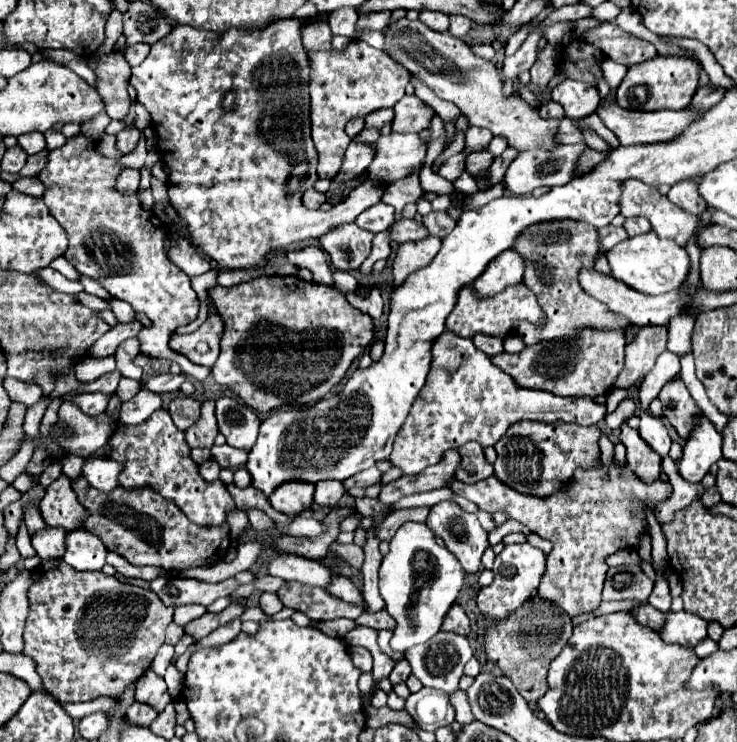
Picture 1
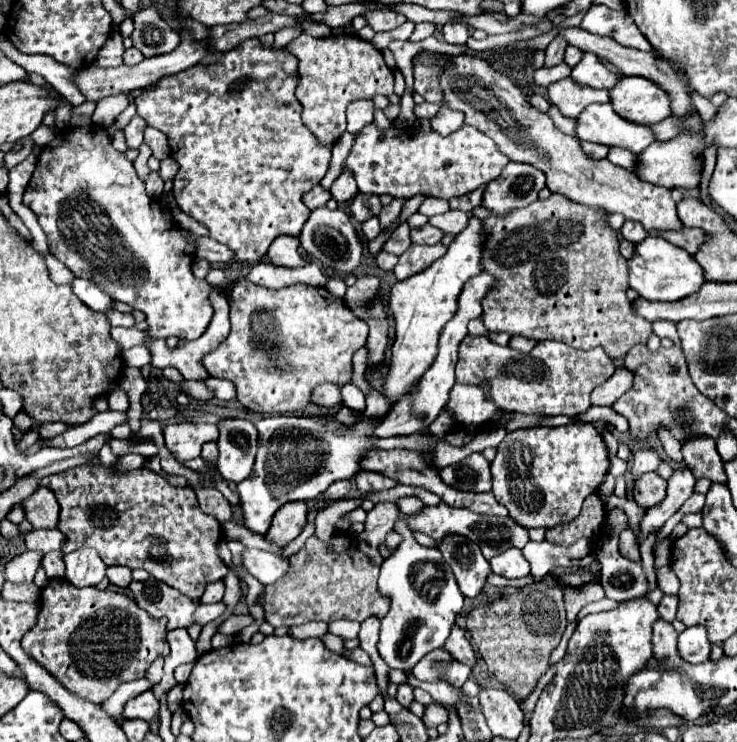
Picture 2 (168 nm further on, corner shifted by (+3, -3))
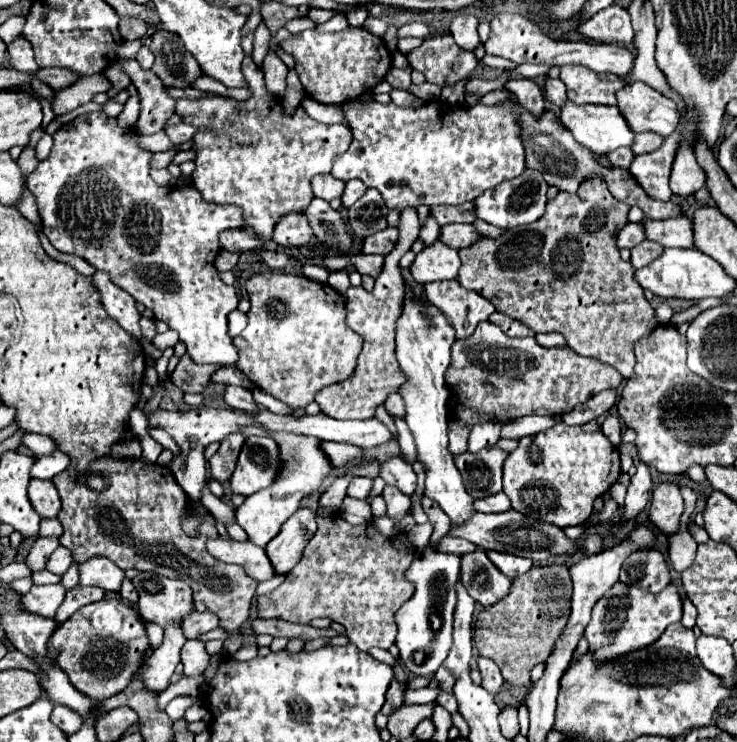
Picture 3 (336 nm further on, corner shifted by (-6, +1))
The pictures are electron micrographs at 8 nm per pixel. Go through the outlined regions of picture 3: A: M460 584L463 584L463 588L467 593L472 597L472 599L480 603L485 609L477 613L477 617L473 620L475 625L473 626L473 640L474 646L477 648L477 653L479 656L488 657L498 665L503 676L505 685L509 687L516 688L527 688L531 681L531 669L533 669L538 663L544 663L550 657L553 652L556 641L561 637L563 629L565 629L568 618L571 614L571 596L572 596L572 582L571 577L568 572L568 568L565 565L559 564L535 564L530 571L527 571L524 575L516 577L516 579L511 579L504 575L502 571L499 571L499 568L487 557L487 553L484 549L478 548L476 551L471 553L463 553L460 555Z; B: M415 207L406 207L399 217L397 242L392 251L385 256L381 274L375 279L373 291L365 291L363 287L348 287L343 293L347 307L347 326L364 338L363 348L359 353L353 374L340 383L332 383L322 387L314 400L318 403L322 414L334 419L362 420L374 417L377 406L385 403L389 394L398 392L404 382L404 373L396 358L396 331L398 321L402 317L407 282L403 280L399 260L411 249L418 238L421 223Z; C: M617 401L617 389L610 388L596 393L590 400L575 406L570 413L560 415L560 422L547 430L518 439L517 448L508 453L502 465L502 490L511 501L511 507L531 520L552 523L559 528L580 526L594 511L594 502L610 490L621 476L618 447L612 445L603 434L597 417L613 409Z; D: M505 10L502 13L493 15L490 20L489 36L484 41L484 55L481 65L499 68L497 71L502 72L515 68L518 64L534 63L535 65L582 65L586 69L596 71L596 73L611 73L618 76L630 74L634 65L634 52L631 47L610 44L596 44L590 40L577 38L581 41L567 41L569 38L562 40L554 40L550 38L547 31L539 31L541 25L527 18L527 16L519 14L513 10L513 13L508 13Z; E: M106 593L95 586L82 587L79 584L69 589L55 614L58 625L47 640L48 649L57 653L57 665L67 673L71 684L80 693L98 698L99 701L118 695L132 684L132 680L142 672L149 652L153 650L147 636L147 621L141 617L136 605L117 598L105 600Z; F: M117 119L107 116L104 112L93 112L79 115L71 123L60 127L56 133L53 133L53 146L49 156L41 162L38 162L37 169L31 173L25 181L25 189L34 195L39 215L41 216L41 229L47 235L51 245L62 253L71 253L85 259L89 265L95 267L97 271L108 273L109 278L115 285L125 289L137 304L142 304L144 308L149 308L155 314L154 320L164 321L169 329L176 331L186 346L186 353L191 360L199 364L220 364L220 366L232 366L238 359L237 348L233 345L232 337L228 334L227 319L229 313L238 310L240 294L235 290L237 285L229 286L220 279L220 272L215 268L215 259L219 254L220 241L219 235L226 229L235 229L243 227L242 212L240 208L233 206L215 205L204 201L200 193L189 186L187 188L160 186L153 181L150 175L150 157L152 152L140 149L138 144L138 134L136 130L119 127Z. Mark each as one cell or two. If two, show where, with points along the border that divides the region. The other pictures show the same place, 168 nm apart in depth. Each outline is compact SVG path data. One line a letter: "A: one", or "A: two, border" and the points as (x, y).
A: two, border (512, 579), (506, 595), (485, 608)
B: one
C: two, border (595, 420), (592, 419), (582, 424), (573, 425), (560, 422)
D: two, border (484, 53), (495, 54), (517, 64)
E: two, border (104, 600), (88, 602), (57, 623)
F: one

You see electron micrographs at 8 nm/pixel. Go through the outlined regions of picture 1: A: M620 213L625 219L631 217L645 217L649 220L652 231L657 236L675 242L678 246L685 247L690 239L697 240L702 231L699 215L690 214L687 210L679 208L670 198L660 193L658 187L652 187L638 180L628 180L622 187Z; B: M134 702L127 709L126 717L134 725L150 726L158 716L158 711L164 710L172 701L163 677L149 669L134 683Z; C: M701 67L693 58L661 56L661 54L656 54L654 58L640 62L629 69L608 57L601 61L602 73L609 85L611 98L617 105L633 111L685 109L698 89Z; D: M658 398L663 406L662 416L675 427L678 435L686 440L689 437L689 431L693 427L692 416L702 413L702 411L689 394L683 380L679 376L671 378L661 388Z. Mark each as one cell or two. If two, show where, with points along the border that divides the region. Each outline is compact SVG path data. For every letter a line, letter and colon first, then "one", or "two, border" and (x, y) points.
A: one
B: two, border (134, 699), (144, 701), (158, 710)
C: two, border (628, 69), (616, 89), (616, 100)
D: one

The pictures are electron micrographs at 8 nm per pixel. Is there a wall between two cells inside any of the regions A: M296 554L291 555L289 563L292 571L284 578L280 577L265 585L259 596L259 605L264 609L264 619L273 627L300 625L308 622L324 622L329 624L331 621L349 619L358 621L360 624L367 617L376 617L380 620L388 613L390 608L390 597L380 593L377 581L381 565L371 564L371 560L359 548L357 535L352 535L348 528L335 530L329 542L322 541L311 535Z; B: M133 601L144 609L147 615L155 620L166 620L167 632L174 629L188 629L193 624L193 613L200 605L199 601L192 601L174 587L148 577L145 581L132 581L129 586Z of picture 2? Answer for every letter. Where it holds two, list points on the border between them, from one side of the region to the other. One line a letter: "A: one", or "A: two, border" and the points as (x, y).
A: one
B: one

